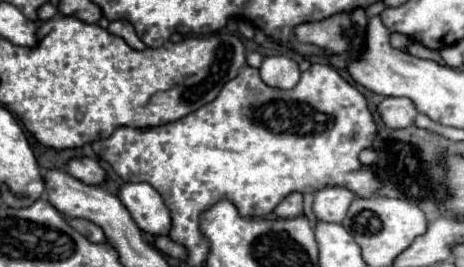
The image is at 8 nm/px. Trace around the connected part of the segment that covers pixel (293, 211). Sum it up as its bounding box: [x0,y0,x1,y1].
[275,192,303,220]

